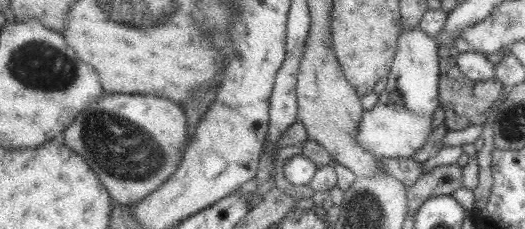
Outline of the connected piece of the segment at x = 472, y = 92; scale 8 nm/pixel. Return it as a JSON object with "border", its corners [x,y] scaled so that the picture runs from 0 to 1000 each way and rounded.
{"border":[[[836,258],[836,467],[846,489],[844,533],[853,568],[876,568],[891,550],[926,541],[926,485],[941,463],[952,432],[958,397],[949,349],[937,341],[928,354],[899,358],[891,349],[869,288],[869,258]]]}

